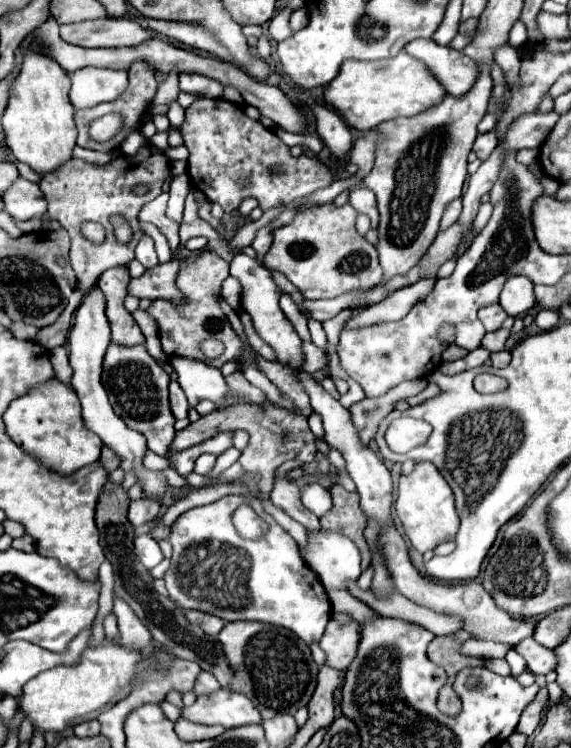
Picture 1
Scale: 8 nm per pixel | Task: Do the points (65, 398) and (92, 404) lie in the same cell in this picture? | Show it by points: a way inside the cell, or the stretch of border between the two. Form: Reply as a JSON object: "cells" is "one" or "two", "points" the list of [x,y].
{"cells":"two","points":[[71,382],[82,407],[81,417],[85,427],[96,433],[101,438],[101,441],[103,441],[104,446]]}

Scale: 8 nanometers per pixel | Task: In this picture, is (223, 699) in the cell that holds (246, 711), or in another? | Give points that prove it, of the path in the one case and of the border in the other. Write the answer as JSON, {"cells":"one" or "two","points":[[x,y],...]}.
{"cells":"one","points":[[233,711]]}

